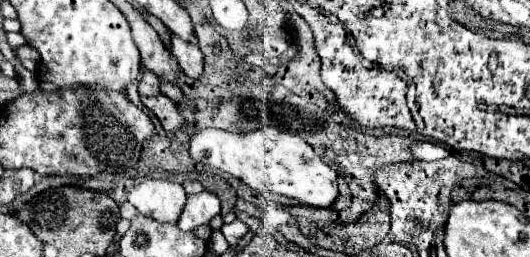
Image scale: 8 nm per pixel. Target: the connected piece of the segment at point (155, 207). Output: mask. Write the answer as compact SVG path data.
M147 178L129 192L129 202L137 208L137 212L161 224L177 222L183 212L185 200L187 194L183 186L169 180Z

